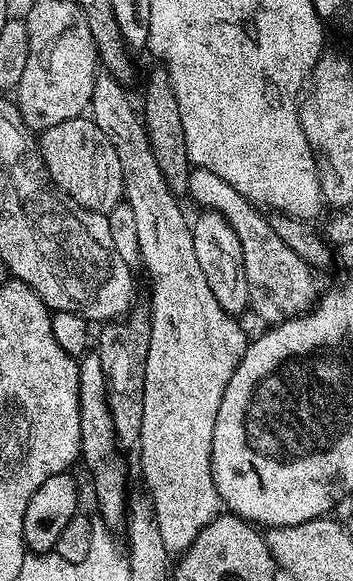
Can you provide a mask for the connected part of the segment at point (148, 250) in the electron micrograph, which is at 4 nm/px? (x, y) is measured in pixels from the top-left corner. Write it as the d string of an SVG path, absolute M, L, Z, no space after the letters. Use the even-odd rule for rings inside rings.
M100 72L95 81L92 101L89 108L94 123L99 125L107 139L115 147L120 168L123 172L125 201L131 207L136 222L137 238L142 266L149 271L151 279L151 345L147 349L147 377L143 389L143 425L141 426L141 471L153 500L153 508L163 536L163 545L170 556L184 555L203 533L211 521L222 514L221 495L215 489L213 480L213 438L219 417L219 401L227 389L227 381L235 373L247 346L245 331L219 305L211 287L200 268L196 256L194 235L190 220L186 219L179 207L178 196L170 189L169 183L155 162L154 151L150 147L144 122L135 113L133 105L124 89L126 87L110 72Z

